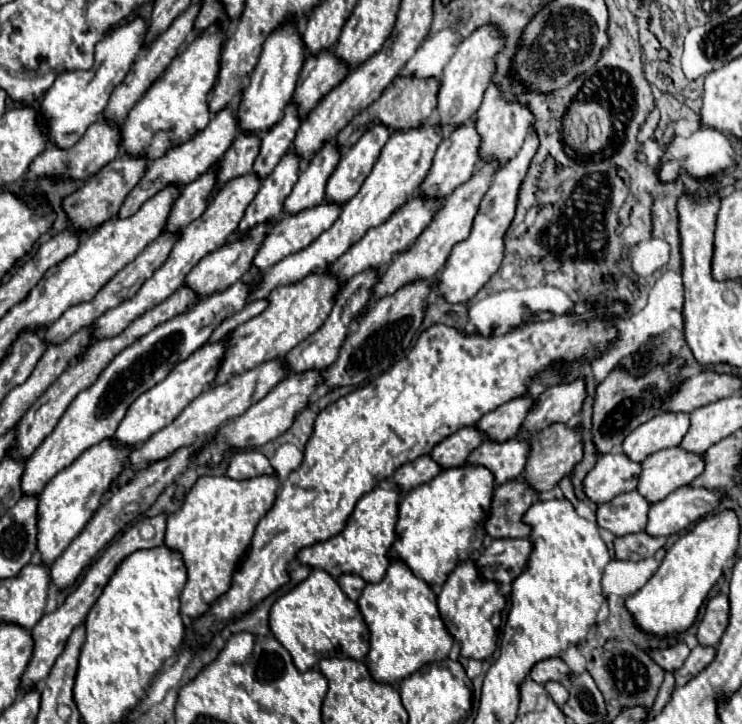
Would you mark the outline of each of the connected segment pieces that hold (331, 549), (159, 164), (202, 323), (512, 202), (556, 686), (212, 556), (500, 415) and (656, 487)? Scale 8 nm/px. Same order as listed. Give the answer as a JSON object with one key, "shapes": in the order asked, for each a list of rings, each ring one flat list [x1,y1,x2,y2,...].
{"shapes":[[[373,488,367,492,359,502,355,504,345,528,325,540,317,542,313,546,303,548,297,554,299,564,311,566,311,568,321,568,333,578,339,578,343,574,355,574,361,576,367,584,375,584,383,580,385,570,389,568,389,558,387,552,391,544,395,542,395,522,397,522,397,504,399,504,399,492,393,488]],[[229,108,221,110,219,114,215,114,211,118,211,122,207,124,205,130,201,130,199,134,195,134,191,140,187,140,185,144,181,146,175,146,171,148,163,158,157,158,155,162,151,162,147,166,147,172,143,174,143,180,139,180,139,184,131,190,131,196,127,196,127,200,123,202,123,208,119,210,117,218,129,218,133,216,151,196,155,196,157,192,161,192,163,188,167,186,175,186,175,188,185,188,187,184,195,182,201,174,209,172,211,170,211,164,215,164,223,154,225,150,231,146,235,134,237,134,239,126,237,126,237,118,233,116,233,112]],[[235,282,223,292,215,292,213,296,199,300,193,308,189,308,185,314,175,316,173,320,167,320,159,324,155,330,151,330,147,336,139,338,131,348,125,348,119,356,111,360,111,364,101,372,97,382,83,390,67,408,55,430,39,444,39,448,25,460,23,476,21,476,21,492,23,496,39,496,47,482,73,464,85,450,99,444,101,440,113,436,119,422,123,420,127,408,131,402,141,396,143,392,151,390,155,384,167,378,171,368,179,364,179,360,185,360,195,352,195,348,201,348,211,332,229,316,239,312,239,308,245,306,251,286,245,282]],[[531,130,525,144,521,146,521,150,517,152,517,156,507,162,495,176,493,176,493,182,491,182,491,188,485,192,483,200,481,200,481,206,479,206,479,212,473,220,473,226,471,226,471,234,455,244,455,248,451,250,443,270,437,274,435,278,435,290,441,294,441,298,445,302,451,302,451,304,459,304,459,302,467,302,471,300,481,288,483,284,487,284,487,280,499,270,499,264,503,260,503,236,515,216,515,206,517,206,517,192,519,192,519,184,523,182,525,178,525,172,529,168,529,162,533,158,533,154,537,152,537,136,535,132]],[[551,682,551,684,545,684,545,690,551,694,551,698,555,700,555,704,557,704,559,708,563,708,563,704,565,704,567,698,569,698,567,688,565,688,561,682]],[[203,476,187,494,183,508,167,518,165,544,183,556,187,568,187,584,181,592,183,616,197,620,231,588,233,572,245,556,259,520,271,510,277,488,279,480,271,476,241,482,227,476]],[[531,394,515,398,499,406,497,410,485,414,475,424,475,428,483,428,483,432,487,432,487,440,509,440,511,436,515,436,515,432,519,432,521,422,525,420,531,406,533,406]],[[679,446,659,450,641,462,637,492,649,504,655,504,677,488,693,482,703,472,703,466,705,462,699,454,685,452]]]}

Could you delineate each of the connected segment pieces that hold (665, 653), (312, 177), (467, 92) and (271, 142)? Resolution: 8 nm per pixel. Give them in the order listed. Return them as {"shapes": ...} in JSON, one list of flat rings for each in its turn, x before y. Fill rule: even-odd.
{"shapes":[[[677,642,673,646,667,646,667,648,655,648,655,650,649,650,649,656,663,668,663,670,677,670,683,666,683,662,687,660,689,656,689,648,685,642]],[[325,144,299,172,299,184,295,184,295,192,287,196,287,204,283,204,283,210,287,214,291,212,303,212,303,208,315,208,315,204,321,204,325,200,325,184,331,172,335,170,339,162,339,150,335,144]],[[491,24,477,28,469,38,465,38,457,46,455,54,445,66,443,80,437,92,437,112,439,112,437,124,443,124,443,130,459,128,459,124,467,124,467,120,471,120,471,116,477,112,481,98,493,76,493,56,503,48,503,38,495,34,497,30]],[[289,104,285,108,283,120,277,122,267,134,261,136,259,154,253,164,253,172,255,176,259,176,259,180,265,180,279,164,279,160,287,154,287,148,291,148,299,124,301,124,301,118,297,114,297,106]]]}

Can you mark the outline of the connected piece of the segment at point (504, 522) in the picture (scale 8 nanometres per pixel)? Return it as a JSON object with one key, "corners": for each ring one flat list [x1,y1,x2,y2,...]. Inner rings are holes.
{"corners":[[523,480,497,486,495,500,491,500,491,516,485,520,485,532,491,538,527,538,531,528,521,522,521,516,537,500,537,492]]}

